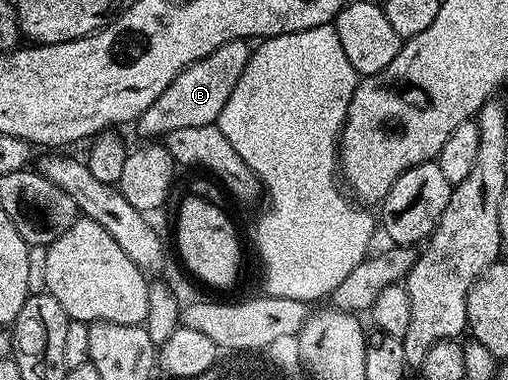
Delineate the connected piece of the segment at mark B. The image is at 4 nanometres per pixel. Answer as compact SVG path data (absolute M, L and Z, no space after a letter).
M249 40L226 41L204 59L182 69L180 75L172 79L164 95L160 95L160 99L156 99L148 111L138 116L136 128L140 136L146 137L142 139L162 139L180 127L215 124L220 111L224 111L224 103L228 103L228 95L232 95L232 87L236 87L236 83L240 83L240 75L244 75L244 67L248 67L251 52Z

